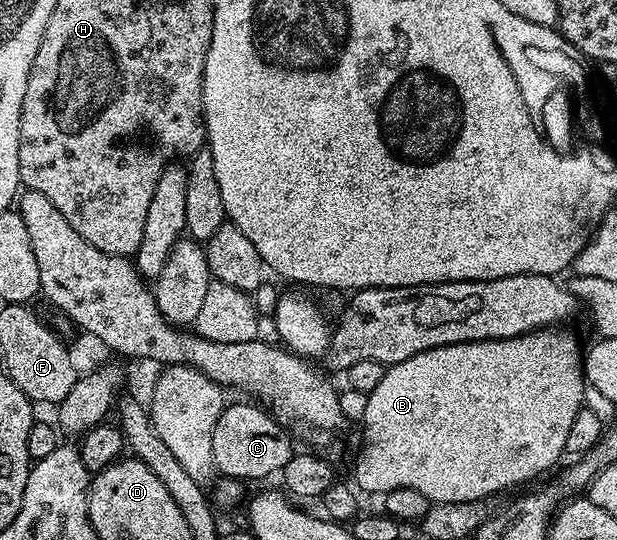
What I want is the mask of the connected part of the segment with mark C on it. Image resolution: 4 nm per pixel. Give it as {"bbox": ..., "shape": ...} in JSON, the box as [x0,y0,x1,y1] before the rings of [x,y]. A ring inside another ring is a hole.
{"bbox":[214,404,294,483],"shape":[[[225,404],[224,410],[214,423],[214,463],[215,472],[225,477],[235,477],[241,483],[256,481],[259,477],[279,474],[294,454],[293,438],[283,425],[276,422],[271,413],[259,404]]]}

